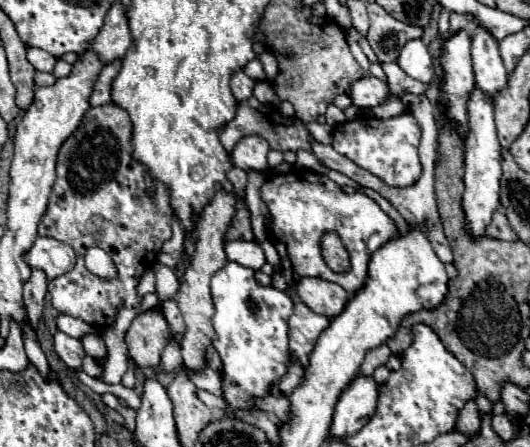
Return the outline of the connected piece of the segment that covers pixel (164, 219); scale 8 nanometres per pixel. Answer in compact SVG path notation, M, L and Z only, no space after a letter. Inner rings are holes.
M114 102L88 108L78 130L62 144L62 148L58 152L56 182L50 192L46 216L42 216L42 224L38 224L38 236L50 236L60 242L66 242L78 254L74 270L58 276L56 280L52 280L48 284L48 292L52 296L52 306L62 314L82 318L82 320L102 326L102 328L114 322L120 308L136 306L140 302L140 298L136 294L136 284L138 284L140 276L148 268L154 266L162 244L166 240L170 240L170 236L172 236L170 190L166 188L166 184L154 180L156 192L154 192L154 196L148 194L146 168L142 168L142 164L138 164L138 160L134 160L130 136L132 136L132 124L130 124L130 116L126 116L124 108L118 108L118 104L114 104ZM92 246L102 248L116 262L116 272L118 272L116 278L104 280L86 268L84 256L86 256L86 250Z

